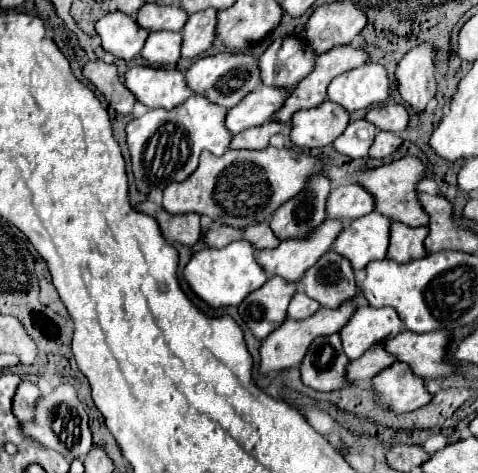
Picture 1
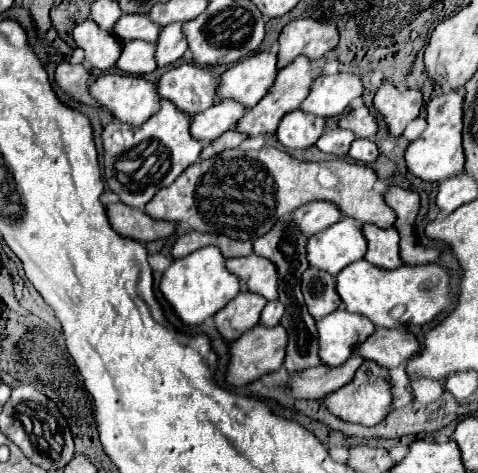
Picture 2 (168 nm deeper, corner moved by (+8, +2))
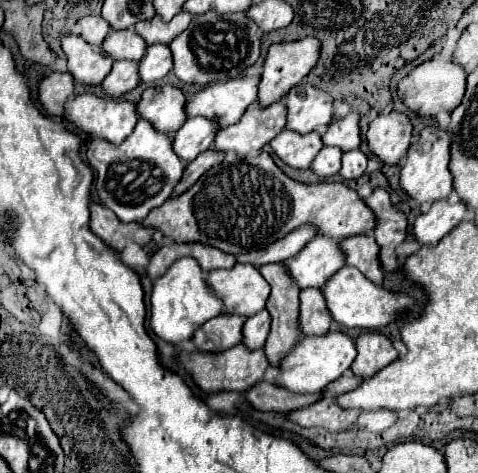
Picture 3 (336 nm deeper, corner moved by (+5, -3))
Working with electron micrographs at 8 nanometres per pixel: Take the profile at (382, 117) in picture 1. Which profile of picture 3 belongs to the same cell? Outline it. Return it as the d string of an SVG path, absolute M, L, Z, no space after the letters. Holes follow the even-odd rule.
M349 113L347 117L333 121L323 135L325 145L335 145L341 147L343 151L359 149L361 145L361 127L359 127L359 113Z

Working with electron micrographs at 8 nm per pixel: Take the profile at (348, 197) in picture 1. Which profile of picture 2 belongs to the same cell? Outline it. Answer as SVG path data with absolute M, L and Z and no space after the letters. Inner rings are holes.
M310 202L308 206L300 206L300 210L290 214L290 222L308 238L320 230L326 230L340 218L342 214L330 202Z

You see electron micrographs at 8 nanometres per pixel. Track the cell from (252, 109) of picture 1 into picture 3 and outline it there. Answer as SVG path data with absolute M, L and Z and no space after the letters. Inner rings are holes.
M187 119L175 133L173 149L181 159L193 161L199 153L211 147L211 139L215 139L215 131L219 129L221 127L215 127L215 123L207 123L207 119Z

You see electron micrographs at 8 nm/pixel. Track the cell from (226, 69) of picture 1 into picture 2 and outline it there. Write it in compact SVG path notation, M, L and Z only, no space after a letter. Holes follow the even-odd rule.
M182 64L178 68L168 70L156 84L156 92L160 98L176 104L178 110L186 114L204 112L212 102L212 86L216 86L218 76L210 72L210 68L202 68L196 64Z

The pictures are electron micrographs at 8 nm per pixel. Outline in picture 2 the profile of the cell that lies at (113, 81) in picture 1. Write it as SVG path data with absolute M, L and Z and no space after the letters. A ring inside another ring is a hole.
M62 62L58 64L56 68L56 74L54 74L54 82L76 102L80 104L90 104L94 106L92 102L92 96L88 94L88 80L90 80L90 72L82 66L82 64L68 64L68 62Z

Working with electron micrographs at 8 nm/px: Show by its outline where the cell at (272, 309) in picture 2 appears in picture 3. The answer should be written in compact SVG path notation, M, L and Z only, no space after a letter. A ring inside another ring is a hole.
M267 309L249 317L247 323L243 325L243 343L249 349L263 347L267 335L269 335L269 323L271 323L271 315Z

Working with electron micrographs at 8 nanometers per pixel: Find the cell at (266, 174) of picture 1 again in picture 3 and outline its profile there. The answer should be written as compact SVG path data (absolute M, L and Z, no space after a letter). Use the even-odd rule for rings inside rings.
M261 151L255 157L241 159L237 163L219 163L211 167L211 171L207 171L191 189L187 189L183 195L169 197L161 207L151 209L149 215L143 219L145 227L159 229L163 235L169 235L177 243L199 241L205 245L219 247L221 251L233 255L267 247L303 223L317 225L321 235L329 235L333 239L345 239L351 235L373 231L375 213L367 209L367 203L347 183L323 181L311 185L311 183L293 181L275 165L273 157L267 151Z

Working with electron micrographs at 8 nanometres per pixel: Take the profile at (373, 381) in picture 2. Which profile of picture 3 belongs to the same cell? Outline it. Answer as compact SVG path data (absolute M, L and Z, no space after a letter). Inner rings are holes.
M339 377L335 383L327 385L325 389L325 397L305 409L297 409L291 411L287 417L295 423L299 423L301 427L323 427L327 431L349 431L357 417L361 415L361 411L347 411L341 409L335 403L335 395L343 395L345 391L355 389L359 383L363 381L363 377Z

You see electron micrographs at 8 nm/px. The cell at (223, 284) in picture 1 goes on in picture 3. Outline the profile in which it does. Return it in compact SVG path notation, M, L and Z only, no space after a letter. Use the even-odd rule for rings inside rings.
M183 257L175 261L163 277L155 279L153 293L151 293L149 329L157 337L161 337L167 343L179 345L181 341L191 339L199 325L223 313L223 301L215 293L211 293L211 287L207 287L205 275L207 273L203 273L197 259Z

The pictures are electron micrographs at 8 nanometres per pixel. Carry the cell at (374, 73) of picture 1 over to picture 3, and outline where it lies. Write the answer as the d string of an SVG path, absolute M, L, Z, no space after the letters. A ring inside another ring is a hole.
M299 83L285 95L287 129L297 133L325 129L333 121L333 103L335 99L327 91Z

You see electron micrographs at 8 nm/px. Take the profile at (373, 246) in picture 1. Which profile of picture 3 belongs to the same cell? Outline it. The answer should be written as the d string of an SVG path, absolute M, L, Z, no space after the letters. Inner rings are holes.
M317 235L295 257L287 259L285 265L299 283L299 287L307 289L307 287L323 287L323 283L327 283L327 279L347 263L343 263L343 251L339 251L337 239Z

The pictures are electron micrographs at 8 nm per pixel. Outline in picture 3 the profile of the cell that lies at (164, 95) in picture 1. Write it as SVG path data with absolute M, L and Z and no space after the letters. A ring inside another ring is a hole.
M81 93L67 101L65 117L91 137L103 137L109 143L123 143L135 129L139 115L133 101L97 97L95 93Z

